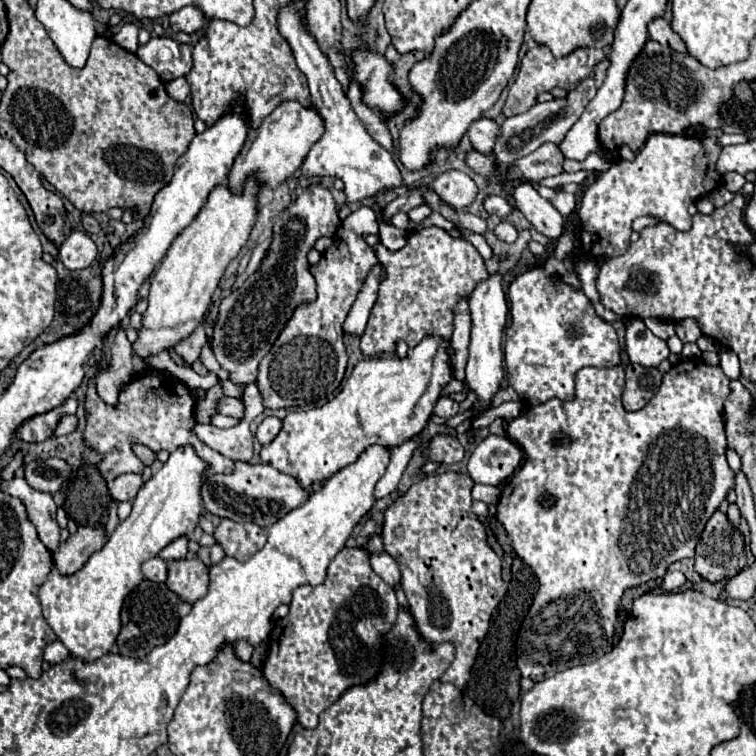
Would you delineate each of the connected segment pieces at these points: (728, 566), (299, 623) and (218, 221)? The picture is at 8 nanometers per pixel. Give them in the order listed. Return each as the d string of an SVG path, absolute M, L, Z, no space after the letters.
M717 510L709 518L709 522L707 522L703 534L701 534L701 540L697 542L697 548L695 548L695 572L707 582L721 582L721 580L727 580L727 578L739 574L745 564L747 564L747 558L745 558L743 536L739 534L737 528L731 526L727 516Z
M343 548L329 564L323 584L299 586L293 590L289 614L275 622L269 636L269 656L263 664L263 676L297 712L297 724L303 728L315 728L319 714L347 688L377 676L381 666L381 632L387 632L393 626L397 608L399 604L393 588L369 568L369 552L361 548Z
M247 176L243 192L235 194L229 186L217 184L197 218L173 240L167 250L165 260L155 270L149 290L149 308L143 314L143 328L139 330L139 340L133 350L147 358L165 348L173 348L181 338L189 336L195 326L203 320L207 306L211 304L211 294L219 286L227 264L245 246L259 206L259 182L255 176Z

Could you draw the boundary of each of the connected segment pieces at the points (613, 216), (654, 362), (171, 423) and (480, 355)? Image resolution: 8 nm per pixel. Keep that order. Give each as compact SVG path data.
M649 136L645 146L635 152L635 160L617 160L583 192L577 212L583 222L583 232L579 234L583 252L597 260L619 256L627 250L631 222L639 216L653 216L663 222L667 220L677 230L689 230L691 216L687 216L687 206L721 184L721 174L715 170L719 152L717 136Z
M633 318L633 322L627 326L625 350L631 364L641 364L647 368L659 366L669 356L667 342L653 336L653 332L639 318Z
M151 370L123 384L115 406L109 406L101 400L101 396L97 394L95 376L93 376L87 386L83 408L85 408L85 418L87 418L87 424L83 430L83 442L103 456L103 460L97 464L97 470L105 482L111 482L117 476L127 474L127 472L143 474L143 464L135 456L133 444L143 444L157 452L159 450L175 452L179 446L193 446L199 458L207 462L207 470L203 472L203 478L209 478L211 474L229 474L235 470L233 460L211 450L195 436L193 432L197 424L193 416L195 396L185 384L181 384L177 378L165 372Z
M491 274L487 280L479 282L475 290L471 292L471 312L473 312L473 328L471 328L471 344L469 344L469 358L467 358L467 384L469 388L479 396L479 402L475 408L479 412L489 408L491 398L499 390L499 384L503 380L503 350L501 350L501 340L503 340L503 328L507 324L507 296L503 290L503 274Z

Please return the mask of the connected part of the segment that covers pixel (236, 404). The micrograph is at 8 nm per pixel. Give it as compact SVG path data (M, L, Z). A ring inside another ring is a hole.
M223 398L219 402L219 412L225 416L233 416L233 418L243 418L245 416L245 406L239 398Z

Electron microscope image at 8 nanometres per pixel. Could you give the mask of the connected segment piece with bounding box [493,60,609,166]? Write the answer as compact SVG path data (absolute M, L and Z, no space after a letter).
M601 62L597 66L597 72L593 76L593 80L585 80L585 84L581 84L581 88L577 88L577 92L569 92L567 100L555 98L553 102L543 102L543 104L535 104L533 108L529 108L529 112L505 118L505 122L501 124L501 134L495 142L493 148L493 156L497 160L499 166L509 166L513 160L519 160L531 152L535 152L541 144L545 142L553 142L553 144L561 144L567 136L567 132L571 130L571 126L579 120L581 112L585 110L585 106L595 98L597 88L603 84L605 78L605 70L607 70L609 62Z

